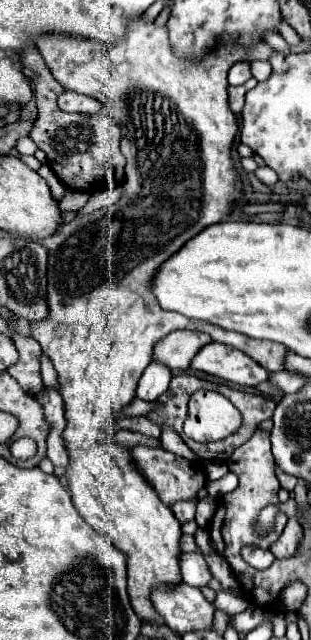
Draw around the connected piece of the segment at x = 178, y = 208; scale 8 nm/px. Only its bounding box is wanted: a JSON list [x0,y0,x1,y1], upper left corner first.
[30,16,286,624]

